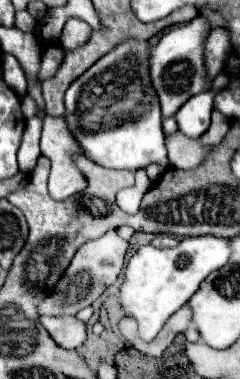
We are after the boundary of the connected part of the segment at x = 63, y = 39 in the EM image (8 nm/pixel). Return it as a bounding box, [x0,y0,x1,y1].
[60,17,92,49]

